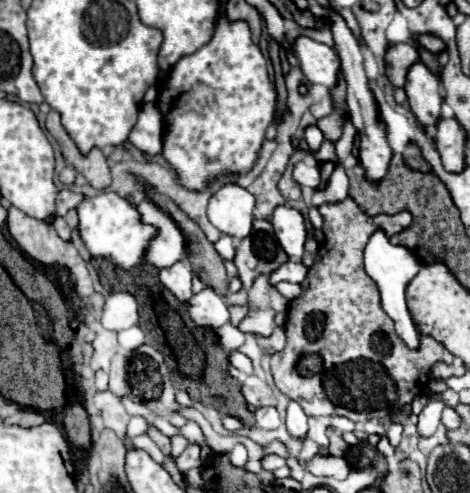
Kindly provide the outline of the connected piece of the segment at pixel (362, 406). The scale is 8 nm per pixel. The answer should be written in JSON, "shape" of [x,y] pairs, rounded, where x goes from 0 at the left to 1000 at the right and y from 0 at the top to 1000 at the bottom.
{"shape":[[[740,400],[728,412],[689,412],[677,420],[689,440],[689,481],[694,489],[681,497],[681,513],[668,538],[655,546],[655,558],[643,574],[643,598],[617,611],[613,651],[604,659],[609,671],[609,704],[596,716],[579,720],[579,761],[587,785],[617,809],[634,813],[655,842],[728,842],[749,854],[774,854],[787,846],[826,846],[838,826],[847,834],[868,822],[885,801],[898,801],[911,781],[915,748],[928,732],[945,732],[957,740],[966,720],[919,680],[894,675],[894,704],[877,712],[860,692],[843,680],[834,647],[817,635],[809,619],[809,590],[800,574],[774,550],[770,513],[796,469],[813,465],[826,481],[868,465],[877,456],[877,436],[868,428],[851,428],[843,436],[800,436],[783,440],[766,428],[766,420]]]}

